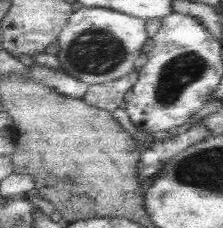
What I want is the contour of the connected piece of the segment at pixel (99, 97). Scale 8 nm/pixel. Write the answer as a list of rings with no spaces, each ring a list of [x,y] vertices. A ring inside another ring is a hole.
[[[133,71],[120,79],[103,84],[88,85],[81,99],[95,108],[114,111],[116,108],[119,108],[119,104],[123,104],[123,98],[131,90],[133,84],[137,82],[137,76],[138,73]]]

